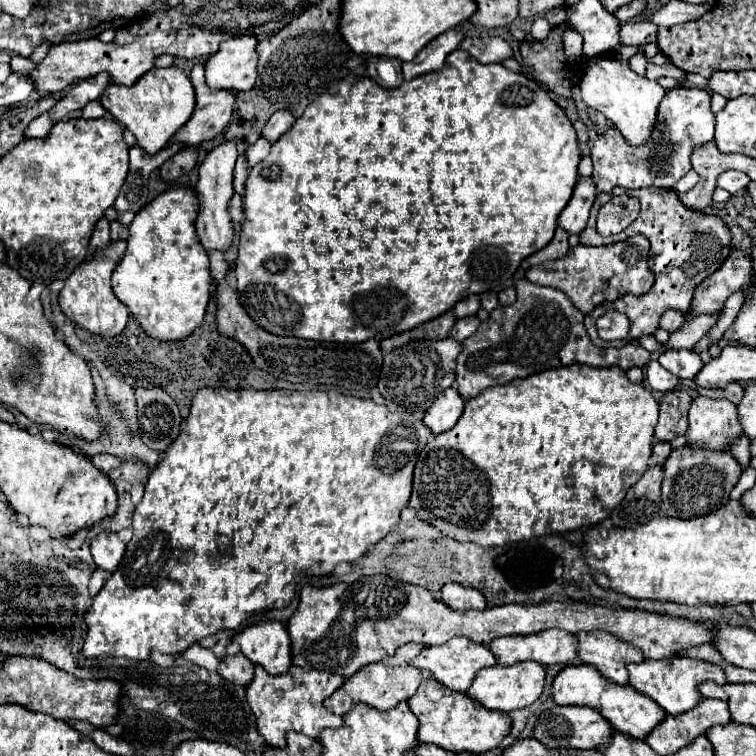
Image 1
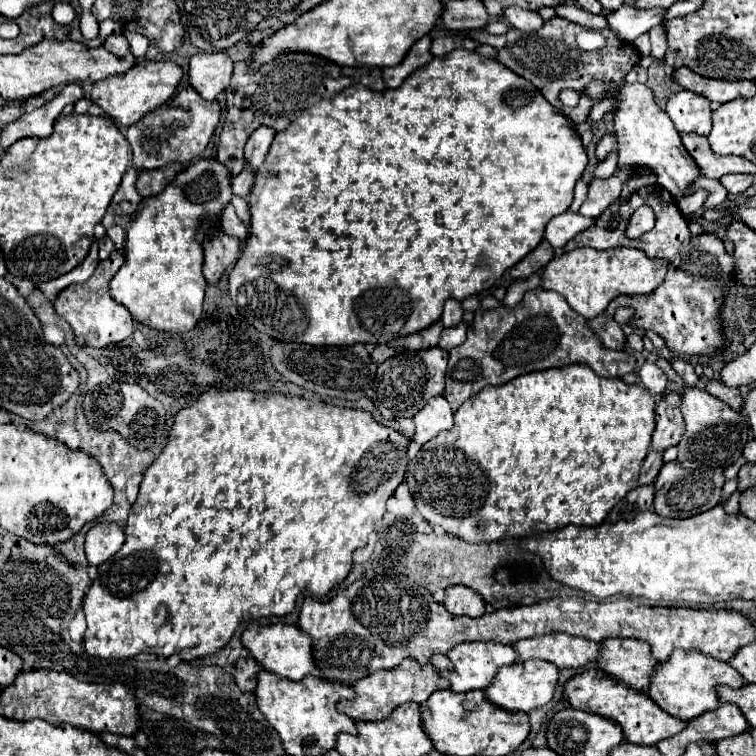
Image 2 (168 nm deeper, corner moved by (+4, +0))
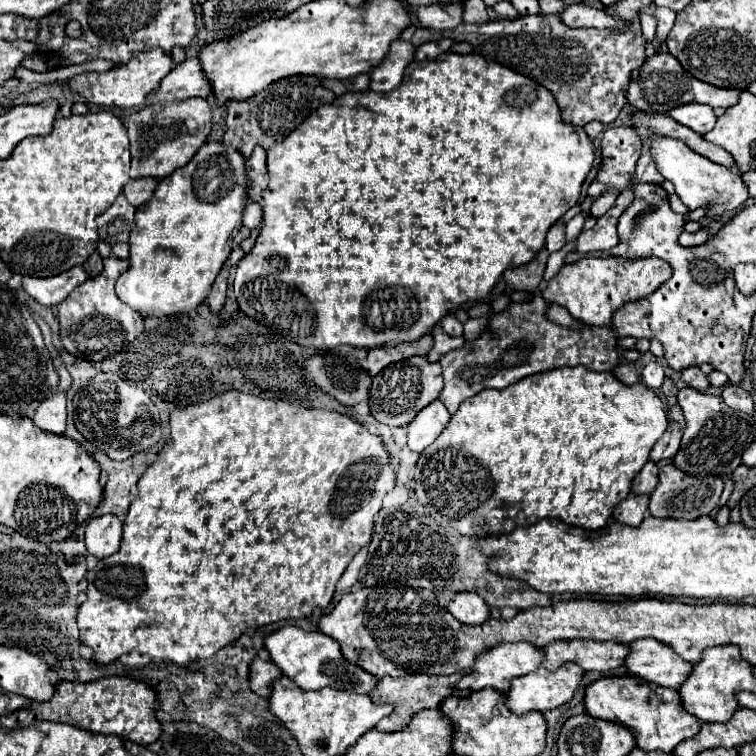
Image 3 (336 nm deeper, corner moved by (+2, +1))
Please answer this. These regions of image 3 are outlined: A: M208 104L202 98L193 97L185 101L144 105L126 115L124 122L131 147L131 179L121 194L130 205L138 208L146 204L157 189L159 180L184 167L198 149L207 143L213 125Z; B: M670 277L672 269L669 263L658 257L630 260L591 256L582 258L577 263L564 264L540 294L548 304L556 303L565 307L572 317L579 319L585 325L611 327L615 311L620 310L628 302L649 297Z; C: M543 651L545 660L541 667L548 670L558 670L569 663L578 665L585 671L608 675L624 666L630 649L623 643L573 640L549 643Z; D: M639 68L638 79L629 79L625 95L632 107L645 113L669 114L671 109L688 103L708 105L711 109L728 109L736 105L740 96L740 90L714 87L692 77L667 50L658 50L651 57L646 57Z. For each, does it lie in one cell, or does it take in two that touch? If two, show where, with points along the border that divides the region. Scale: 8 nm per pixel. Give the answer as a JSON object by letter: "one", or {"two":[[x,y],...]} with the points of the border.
{"A":{"two":[[131,179],[152,176],[158,180]]},"B":"one","C":"one","D":"one"}

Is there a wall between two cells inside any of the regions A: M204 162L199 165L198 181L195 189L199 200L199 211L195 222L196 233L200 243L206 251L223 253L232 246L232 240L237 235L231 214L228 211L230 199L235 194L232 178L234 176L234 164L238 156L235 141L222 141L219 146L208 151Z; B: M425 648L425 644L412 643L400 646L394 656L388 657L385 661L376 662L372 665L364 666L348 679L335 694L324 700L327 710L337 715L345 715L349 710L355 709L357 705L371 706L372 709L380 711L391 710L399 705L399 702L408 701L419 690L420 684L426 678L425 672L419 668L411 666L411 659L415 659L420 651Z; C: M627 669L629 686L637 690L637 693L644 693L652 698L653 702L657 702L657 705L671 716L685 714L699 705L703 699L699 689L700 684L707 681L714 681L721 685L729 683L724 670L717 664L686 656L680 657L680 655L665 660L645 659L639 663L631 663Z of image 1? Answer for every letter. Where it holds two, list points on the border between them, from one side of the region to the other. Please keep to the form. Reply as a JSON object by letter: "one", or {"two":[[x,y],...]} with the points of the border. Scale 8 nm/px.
{"A":"one","B":"one","C":"one"}

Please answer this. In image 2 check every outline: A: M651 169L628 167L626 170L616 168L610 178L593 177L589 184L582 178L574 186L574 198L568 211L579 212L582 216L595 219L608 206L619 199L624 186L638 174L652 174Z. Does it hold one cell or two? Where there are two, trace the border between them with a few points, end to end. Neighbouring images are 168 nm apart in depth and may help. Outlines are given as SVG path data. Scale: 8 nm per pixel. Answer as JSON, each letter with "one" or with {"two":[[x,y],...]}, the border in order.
{"A":{"two":[[588,184],[587,195],[579,206],[579,211]]}}

